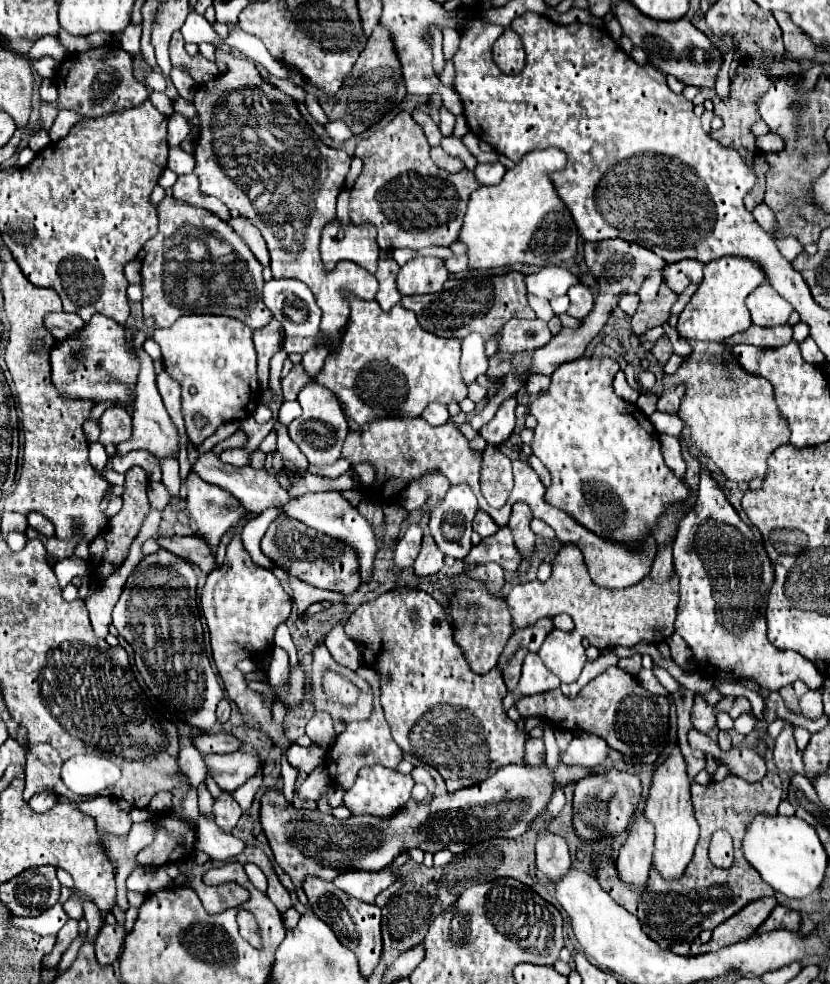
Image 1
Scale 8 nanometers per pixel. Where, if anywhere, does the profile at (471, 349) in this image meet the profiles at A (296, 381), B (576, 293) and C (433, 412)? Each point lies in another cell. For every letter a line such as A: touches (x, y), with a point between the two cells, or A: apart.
A: apart
B: apart
C: apart

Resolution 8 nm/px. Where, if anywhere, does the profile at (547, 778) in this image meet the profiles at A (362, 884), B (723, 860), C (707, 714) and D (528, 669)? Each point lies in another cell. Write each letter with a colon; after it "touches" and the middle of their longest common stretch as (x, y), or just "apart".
A: touches (371, 871)
B: apart
C: apart
D: apart

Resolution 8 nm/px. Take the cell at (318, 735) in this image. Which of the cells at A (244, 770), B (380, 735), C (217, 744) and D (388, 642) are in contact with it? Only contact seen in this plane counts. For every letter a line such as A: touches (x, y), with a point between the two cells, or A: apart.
A: apart
B: touches (332, 744)
C: apart
D: apart

